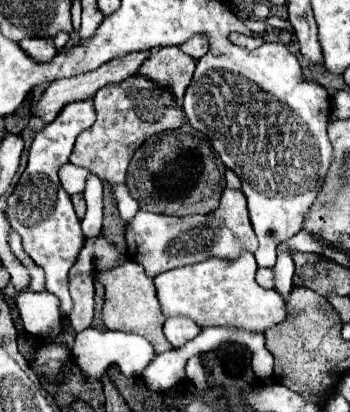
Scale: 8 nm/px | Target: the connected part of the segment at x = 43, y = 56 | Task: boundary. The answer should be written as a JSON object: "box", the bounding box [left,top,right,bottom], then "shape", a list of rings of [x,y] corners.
{"box":[19,38,57,62],"shape":[[[25,38],[19,42],[19,46],[35,62],[47,62],[47,60],[55,58],[55,54],[57,54],[53,48],[53,40],[47,40],[47,38]]]}

